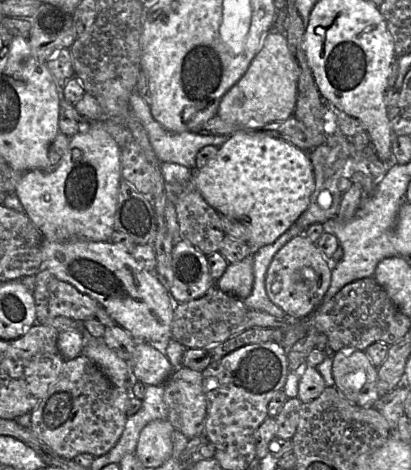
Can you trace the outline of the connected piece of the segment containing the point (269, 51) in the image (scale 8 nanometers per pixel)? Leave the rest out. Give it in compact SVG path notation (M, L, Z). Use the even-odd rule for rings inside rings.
M272 29L265 35L245 74L222 97L216 116L227 123L245 127L284 121L294 113L298 77L299 68L285 35Z

